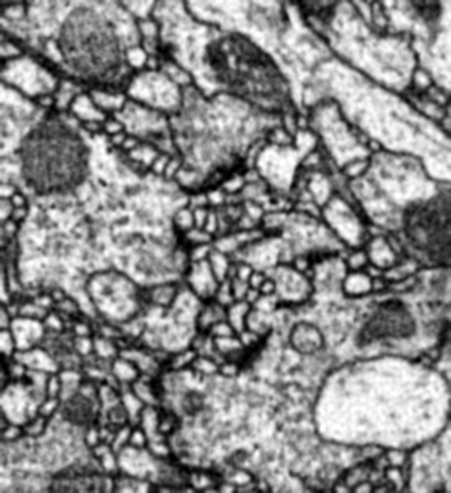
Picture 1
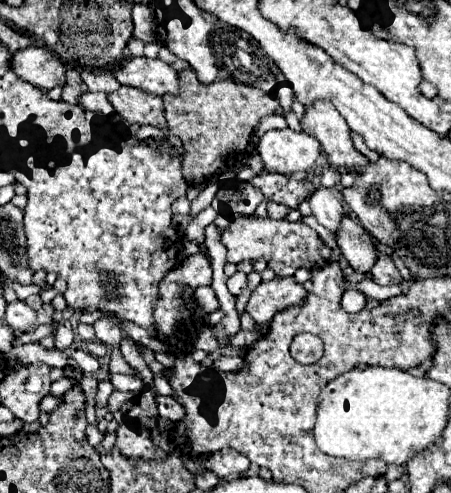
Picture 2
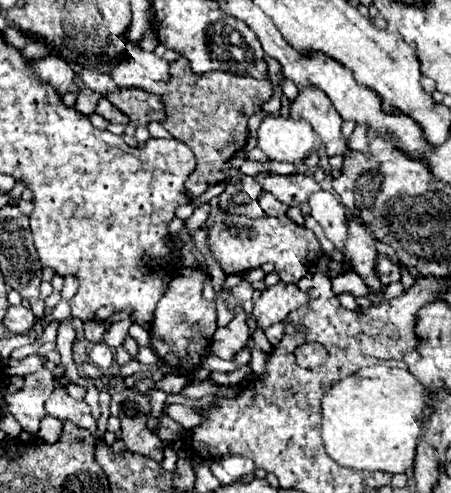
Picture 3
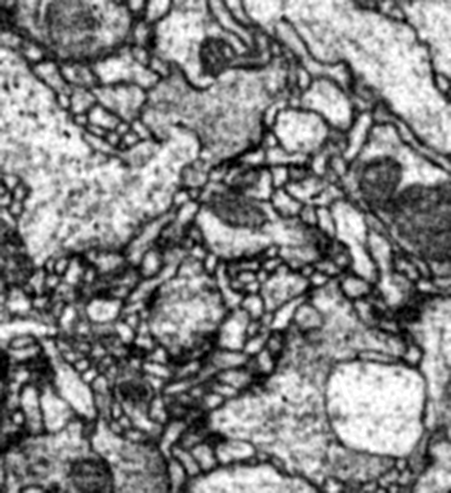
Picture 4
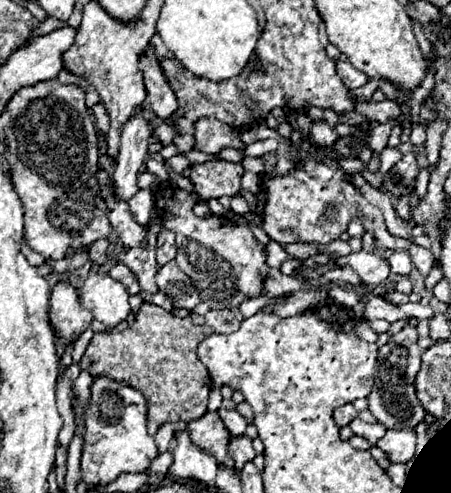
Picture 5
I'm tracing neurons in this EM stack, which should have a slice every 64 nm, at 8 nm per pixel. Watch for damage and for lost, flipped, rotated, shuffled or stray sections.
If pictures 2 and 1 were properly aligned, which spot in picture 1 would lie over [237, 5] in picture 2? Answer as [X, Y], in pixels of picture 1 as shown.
[238, 15]

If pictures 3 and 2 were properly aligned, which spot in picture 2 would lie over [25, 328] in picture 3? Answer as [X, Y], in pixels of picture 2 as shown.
[20, 321]

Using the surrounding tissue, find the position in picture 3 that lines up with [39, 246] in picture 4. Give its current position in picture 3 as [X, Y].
[52, 244]

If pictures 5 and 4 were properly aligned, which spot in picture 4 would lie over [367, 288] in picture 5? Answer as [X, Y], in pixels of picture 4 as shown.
[95, 287]

